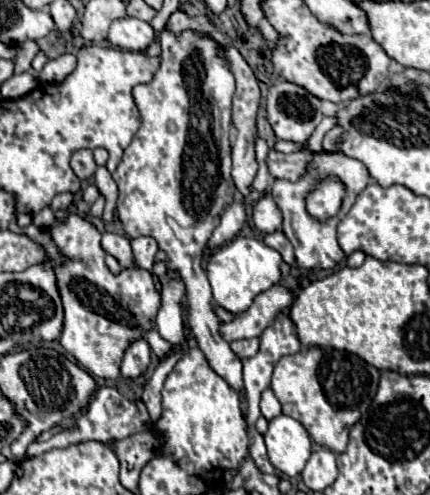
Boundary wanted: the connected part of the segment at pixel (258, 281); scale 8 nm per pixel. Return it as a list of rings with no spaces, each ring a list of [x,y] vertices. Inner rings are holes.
[[[238,235],[234,241],[228,241],[226,245],[214,249],[212,255],[208,257],[206,273],[208,273],[208,281],[212,285],[214,301],[222,309],[226,309],[234,315],[246,311],[252,305],[254,295],[274,287],[280,281],[280,277],[282,277],[280,263],[282,263],[282,257],[278,251],[264,245],[260,239]]]

